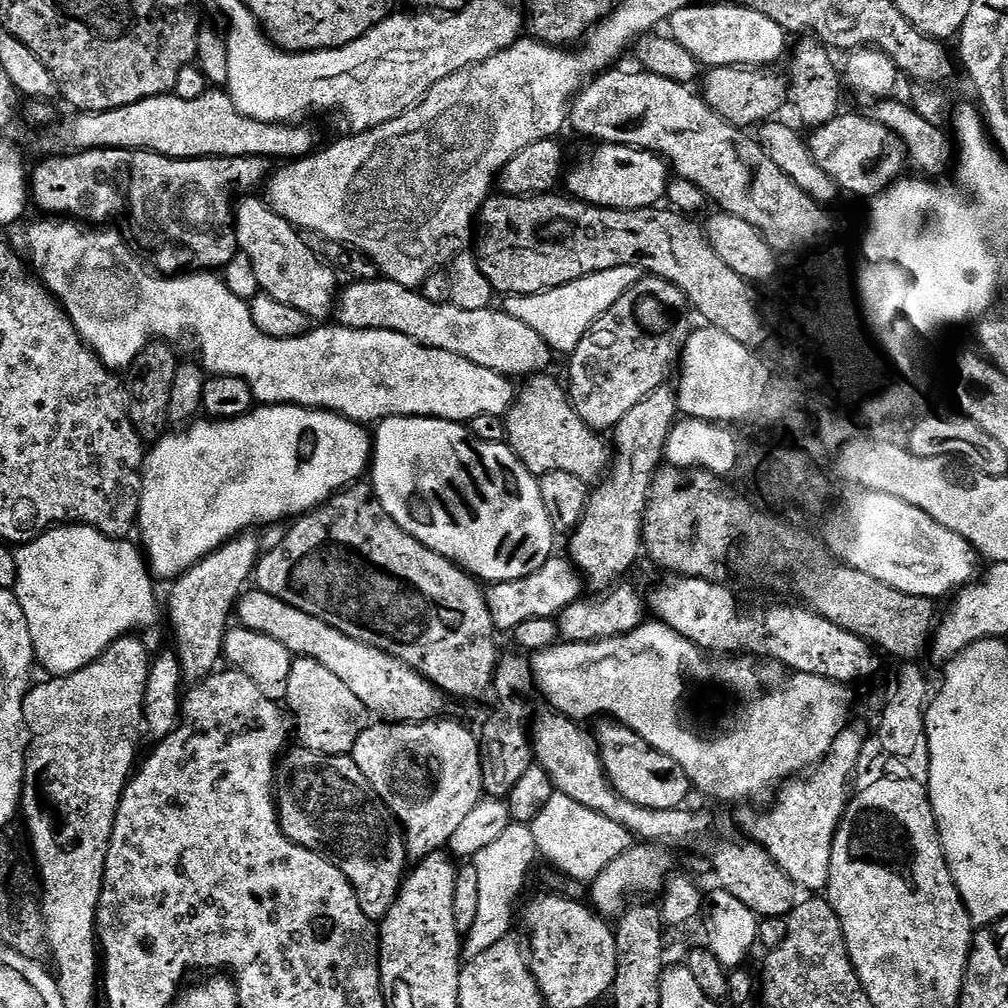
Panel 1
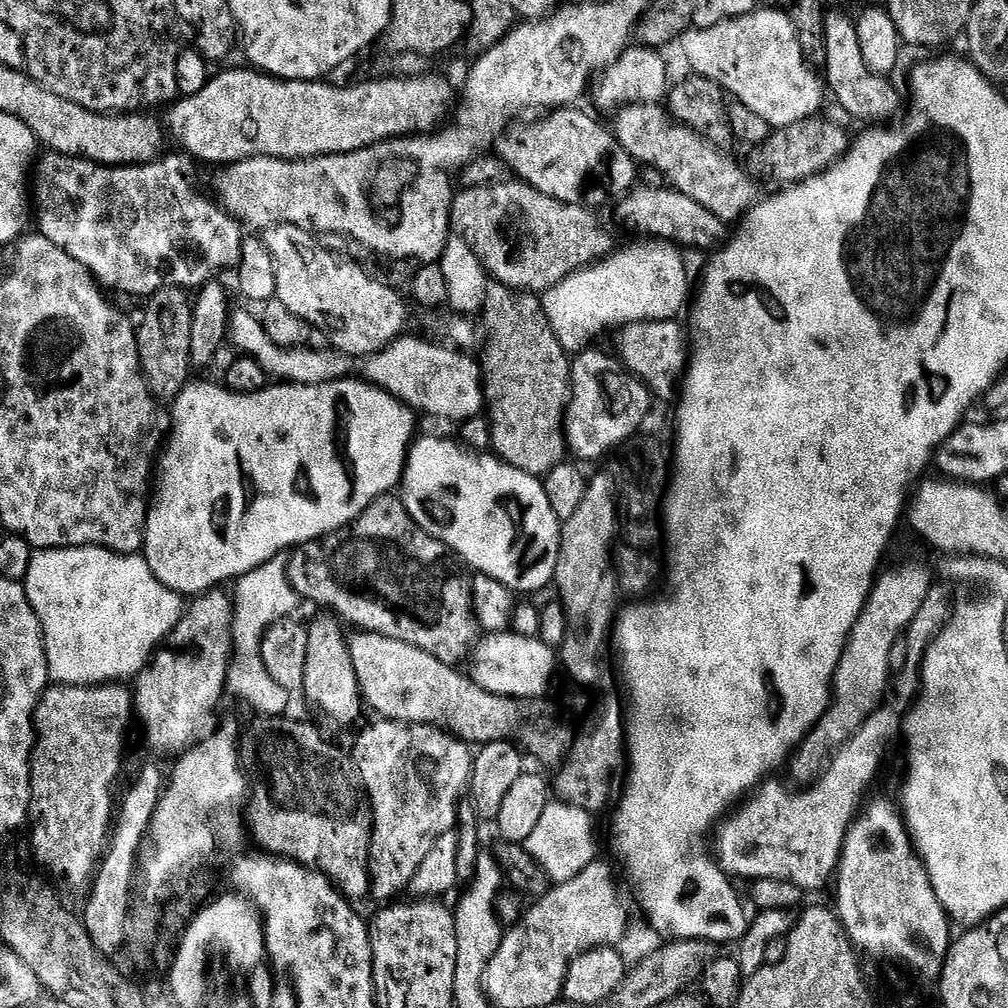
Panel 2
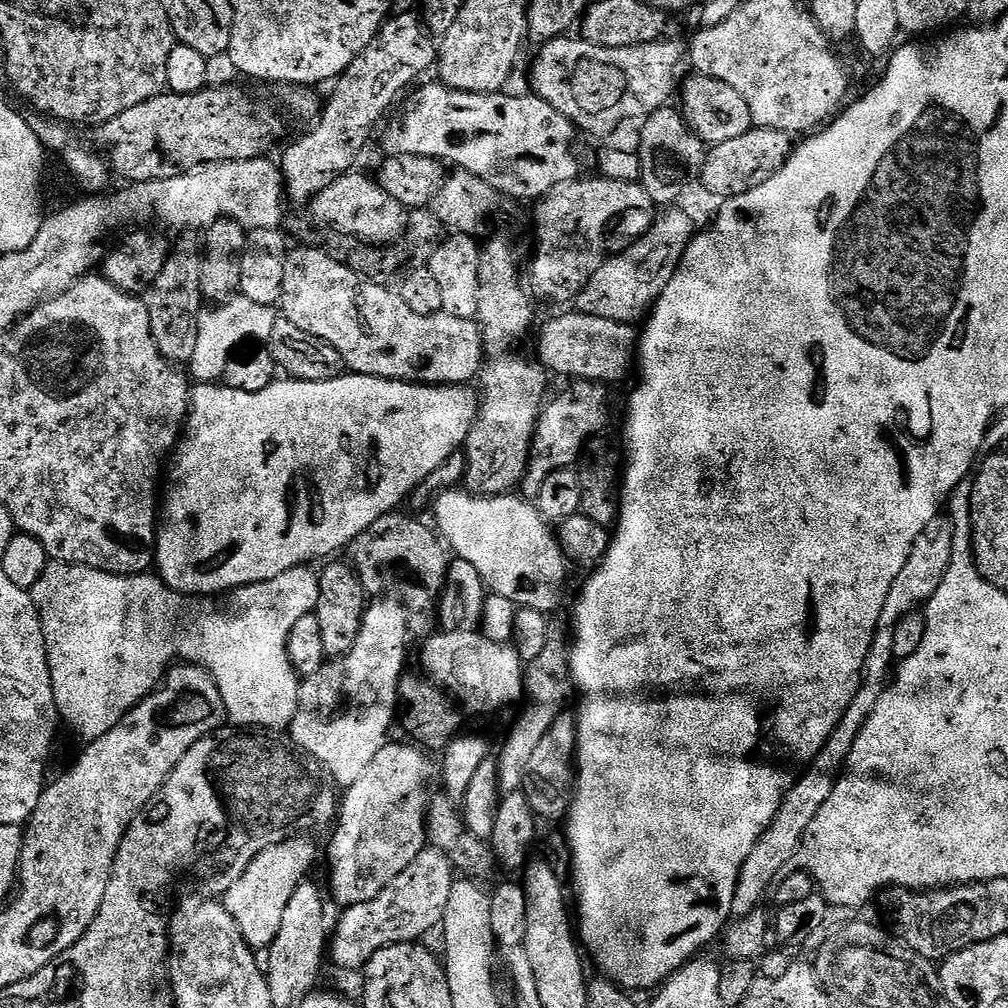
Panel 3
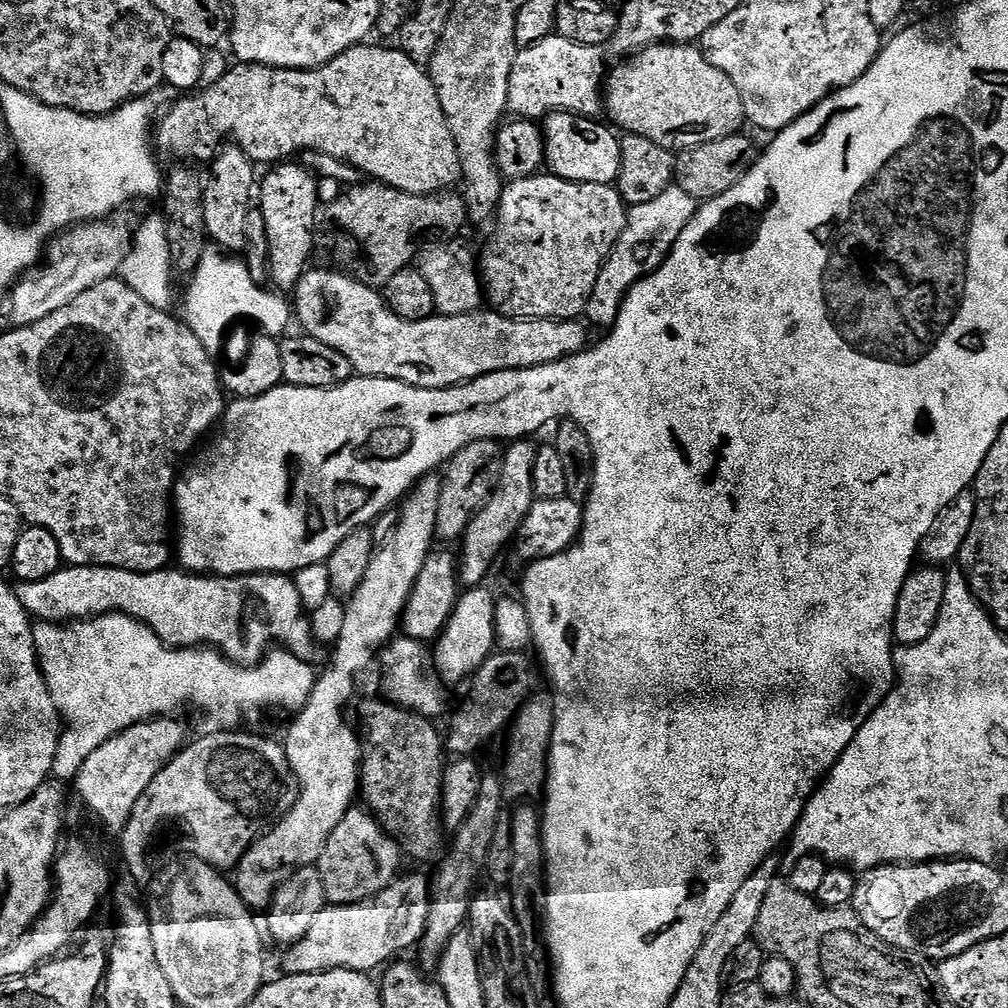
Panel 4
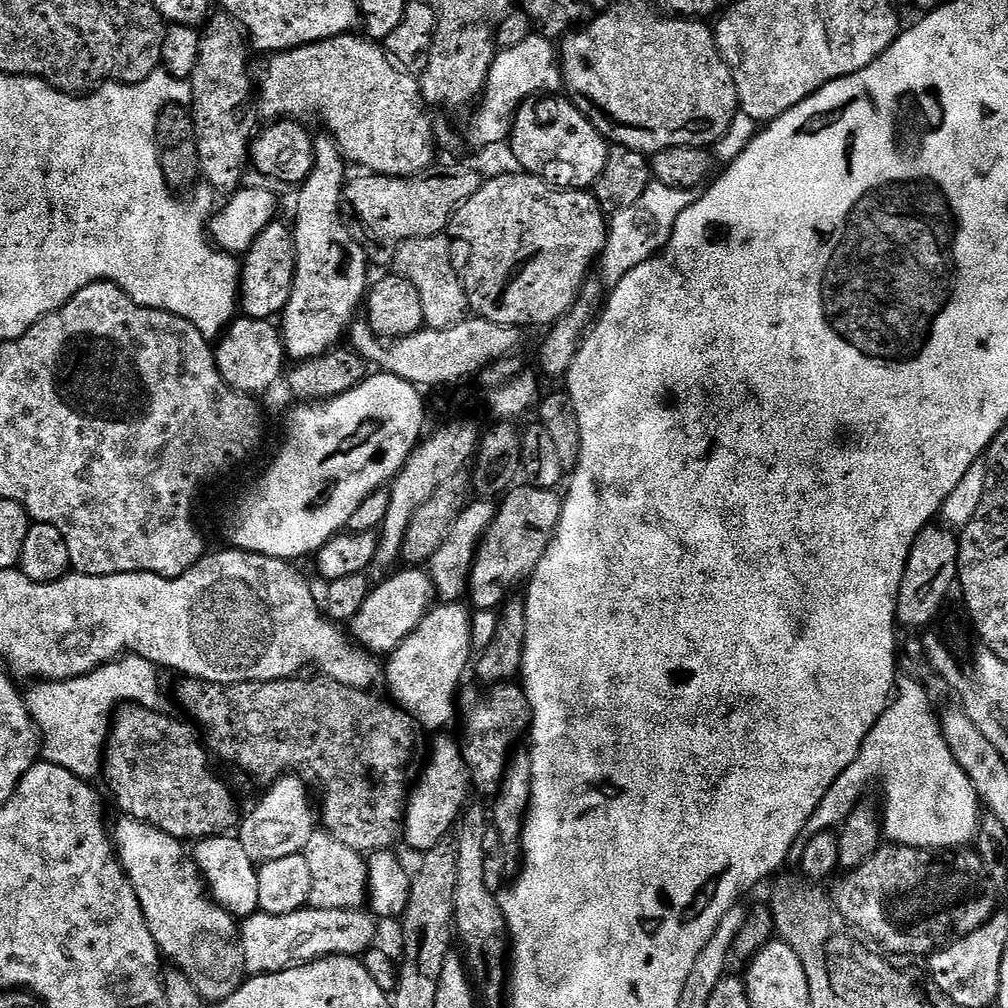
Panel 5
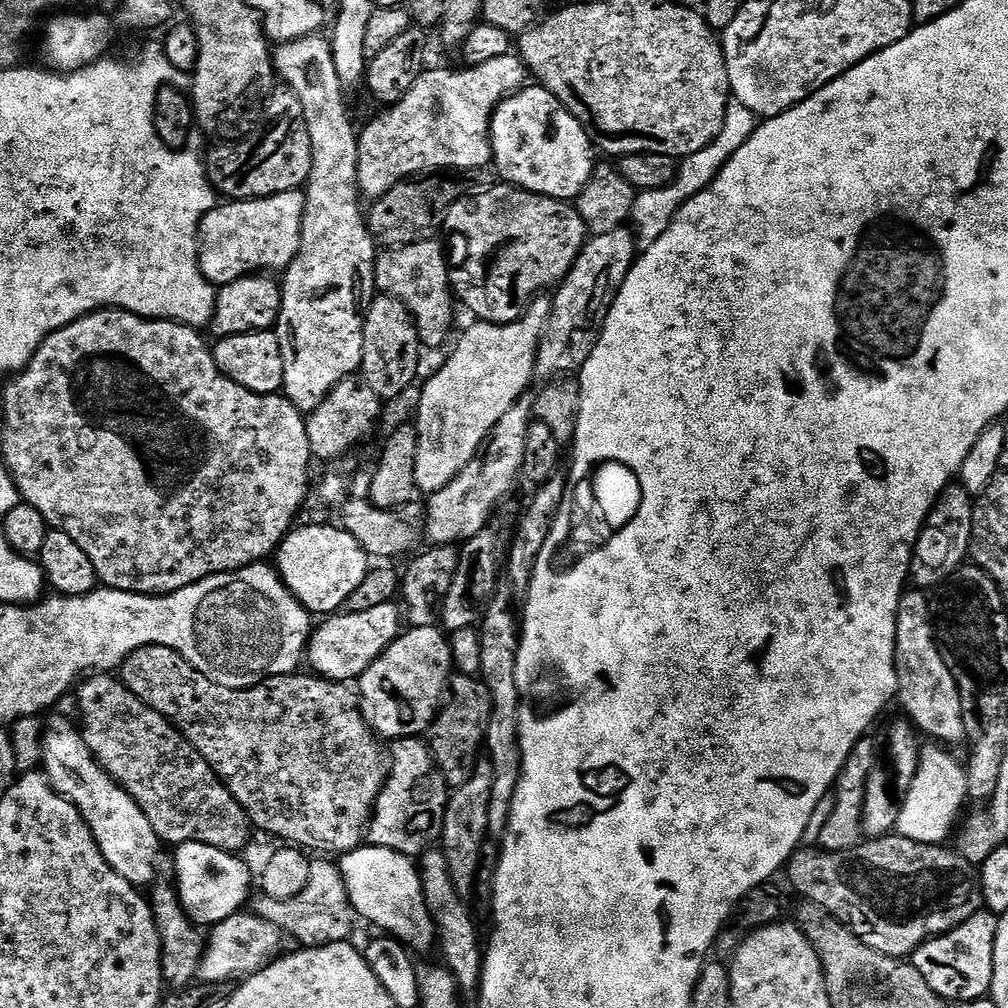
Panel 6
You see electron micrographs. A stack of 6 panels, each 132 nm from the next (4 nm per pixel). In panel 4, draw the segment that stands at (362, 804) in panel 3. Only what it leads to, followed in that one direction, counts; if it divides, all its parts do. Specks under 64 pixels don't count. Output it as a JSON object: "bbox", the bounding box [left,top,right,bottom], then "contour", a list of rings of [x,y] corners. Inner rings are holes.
{"bbox":[318,806,402,905],"contour":[[[353,806],[334,826],[334,834],[324,843],[318,867],[324,880],[324,898],[329,905],[360,904],[370,900],[397,879],[402,849],[395,838],[380,827],[379,820],[363,807]]]}

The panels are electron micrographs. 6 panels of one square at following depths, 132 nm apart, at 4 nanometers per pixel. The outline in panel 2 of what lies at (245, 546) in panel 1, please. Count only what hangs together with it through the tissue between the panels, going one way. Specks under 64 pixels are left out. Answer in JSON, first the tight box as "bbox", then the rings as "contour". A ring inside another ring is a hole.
{"bbox":[134,590,232,758],"contour":[[[224,590],[201,592],[134,680],[134,716],[144,727],[150,751],[175,758],[212,734],[218,724],[216,707],[226,696],[232,654],[231,595]]]}

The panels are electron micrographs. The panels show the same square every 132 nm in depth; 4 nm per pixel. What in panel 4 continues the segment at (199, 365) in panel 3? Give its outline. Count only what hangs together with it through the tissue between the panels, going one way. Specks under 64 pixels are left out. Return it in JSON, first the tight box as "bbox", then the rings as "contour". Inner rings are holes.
{"bbox":[183,250,294,354],"contour":[[[205,250],[202,254],[202,258],[200,259],[200,264],[196,267],[195,272],[191,273],[190,279],[192,280],[188,284],[188,289],[184,292],[184,312],[183,315],[186,317],[186,322],[190,326],[190,330],[194,330],[194,334],[198,334],[198,342],[202,342],[202,346],[206,346],[206,350],[213,354],[219,353],[218,350],[220,348],[220,343],[224,340],[224,331],[227,330],[228,327],[231,326],[235,320],[253,320],[254,323],[257,324],[259,331],[266,336],[275,336],[277,338],[283,337],[285,333],[289,331],[288,323],[293,323],[294,320],[294,308],[293,305],[290,303],[289,297],[288,300],[286,297],[287,295],[281,294],[279,291],[271,290],[272,292],[267,292],[266,289],[260,288],[260,284],[258,281],[255,280],[253,269],[249,268],[247,263],[243,259],[237,258],[235,255],[232,254],[225,254],[223,251],[220,250]]]}

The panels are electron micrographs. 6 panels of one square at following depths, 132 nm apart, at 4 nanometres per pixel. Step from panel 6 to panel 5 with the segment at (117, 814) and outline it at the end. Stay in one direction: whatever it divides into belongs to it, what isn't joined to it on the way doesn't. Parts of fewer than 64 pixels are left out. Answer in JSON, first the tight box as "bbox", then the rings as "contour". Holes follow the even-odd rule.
{"bbox":[114,815,246,1002],"contour":[[[121,815],[119,819],[114,824],[114,846],[118,851],[120,864],[138,894],[138,902],[146,914],[146,922],[154,934],[154,942],[160,947],[161,953],[167,959],[169,956],[171,963],[182,969],[190,982],[194,982],[204,1001],[215,1002],[230,998],[230,994],[237,992],[246,979],[244,948],[240,945],[240,924],[237,918],[217,904],[211,895],[206,894],[205,880],[200,875],[199,866],[181,841],[175,840],[154,825],[144,824],[129,816]]]}

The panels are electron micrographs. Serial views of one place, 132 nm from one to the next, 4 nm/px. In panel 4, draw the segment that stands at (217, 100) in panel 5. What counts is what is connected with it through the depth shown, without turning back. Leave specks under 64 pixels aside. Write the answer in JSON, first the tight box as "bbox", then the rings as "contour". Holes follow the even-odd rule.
{"bbox":[204,146,258,253],"contour":[[[224,146],[216,153],[216,159],[211,161],[210,168],[212,173],[206,176],[204,186],[204,209],[209,241],[225,253],[243,253],[248,247],[248,215],[254,211],[254,189],[258,184],[257,165],[241,148]]]}

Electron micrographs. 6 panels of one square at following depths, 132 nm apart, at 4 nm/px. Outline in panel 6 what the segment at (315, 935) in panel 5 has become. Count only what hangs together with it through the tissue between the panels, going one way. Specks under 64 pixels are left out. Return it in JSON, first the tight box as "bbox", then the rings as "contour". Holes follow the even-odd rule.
{"bbox":[199,910,286,986],"contour":[[[241,910],[225,921],[218,922],[210,934],[212,937],[207,937],[204,957],[200,963],[199,979],[213,986],[224,986],[227,980],[235,976],[244,978],[262,971],[281,955],[280,947],[286,941],[285,933],[278,926],[248,910]]]}

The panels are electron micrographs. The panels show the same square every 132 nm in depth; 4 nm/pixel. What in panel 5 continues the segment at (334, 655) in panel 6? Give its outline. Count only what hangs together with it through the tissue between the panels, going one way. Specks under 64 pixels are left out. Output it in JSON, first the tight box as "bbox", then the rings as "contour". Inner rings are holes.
{"bbox":[350,566,436,654],"contour":[[[408,566],[397,576],[386,581],[385,584],[378,584],[373,587],[372,593],[366,598],[366,603],[362,605],[362,610],[350,622],[350,636],[359,647],[369,654],[390,654],[426,618],[426,614],[433,607],[436,587],[432,585],[432,578],[427,571],[420,566]]]}

